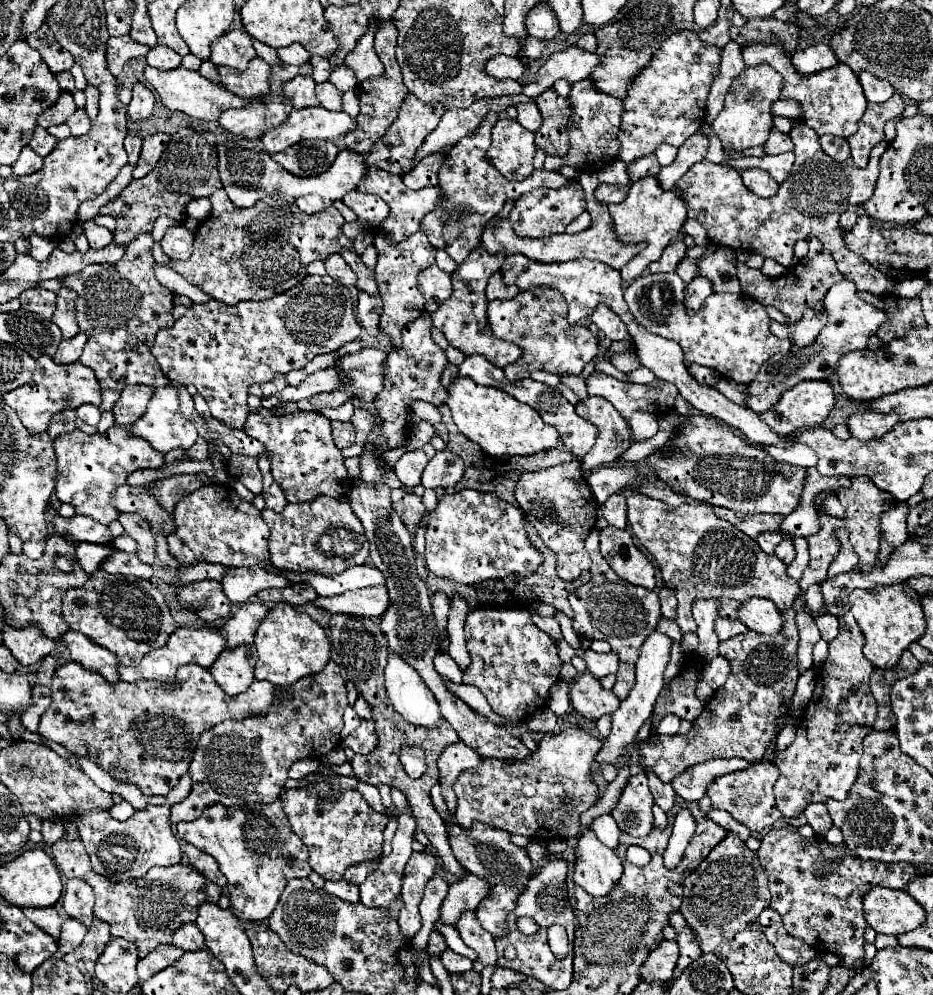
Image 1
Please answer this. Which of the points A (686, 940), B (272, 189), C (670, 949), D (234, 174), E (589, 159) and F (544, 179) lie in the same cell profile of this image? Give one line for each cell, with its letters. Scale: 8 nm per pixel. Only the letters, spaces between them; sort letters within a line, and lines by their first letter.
A
B D
C
E
F

